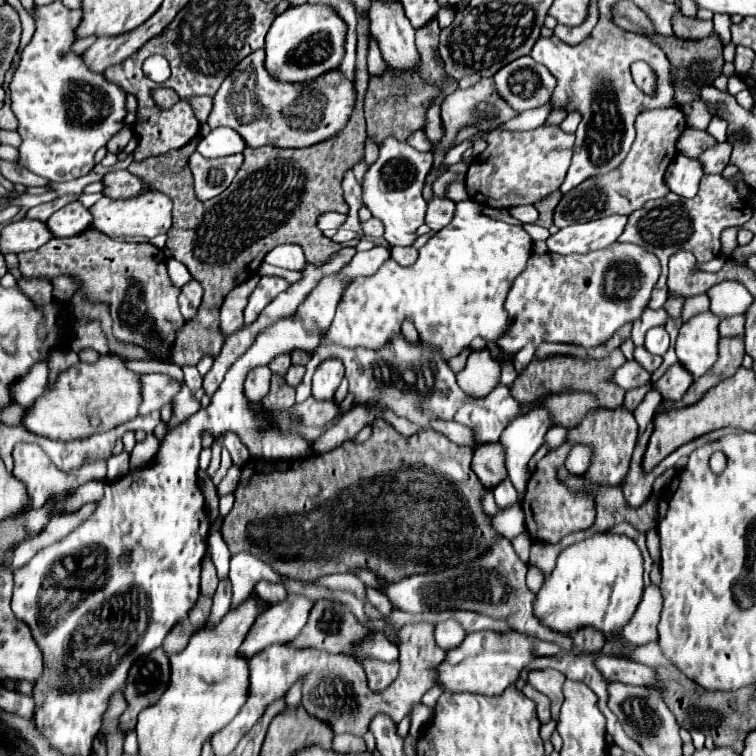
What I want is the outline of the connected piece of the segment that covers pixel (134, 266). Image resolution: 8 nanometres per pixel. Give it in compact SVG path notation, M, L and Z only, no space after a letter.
M87 229L75 237L53 237L47 245L35 249L35 251L25 251L19 253L19 271L25 277L49 277L55 279L57 275L71 273L79 283L81 291L93 299L93 301L103 301L109 303L111 315L113 315L113 333L115 339L121 343L131 343L141 349L145 349L155 361L161 363L171 363L171 349L175 345L177 331L185 325L181 313L179 313L179 303L177 297L181 293L179 287L175 287L169 279L167 265L165 265L165 253L157 249L151 243L127 243L127 241L115 241L97 229Z

